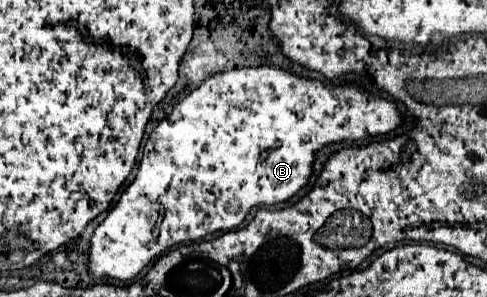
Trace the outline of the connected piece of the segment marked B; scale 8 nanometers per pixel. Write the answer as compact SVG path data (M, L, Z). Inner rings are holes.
M265 65L221 71L181 99L171 115L151 131L135 181L93 231L87 273L95 279L131 281L149 261L167 249L219 231L233 231L253 207L289 201L309 183L315 155L325 145L387 135L401 125L403 115L397 105L385 97L367 93L359 83L325 85L319 79Z

